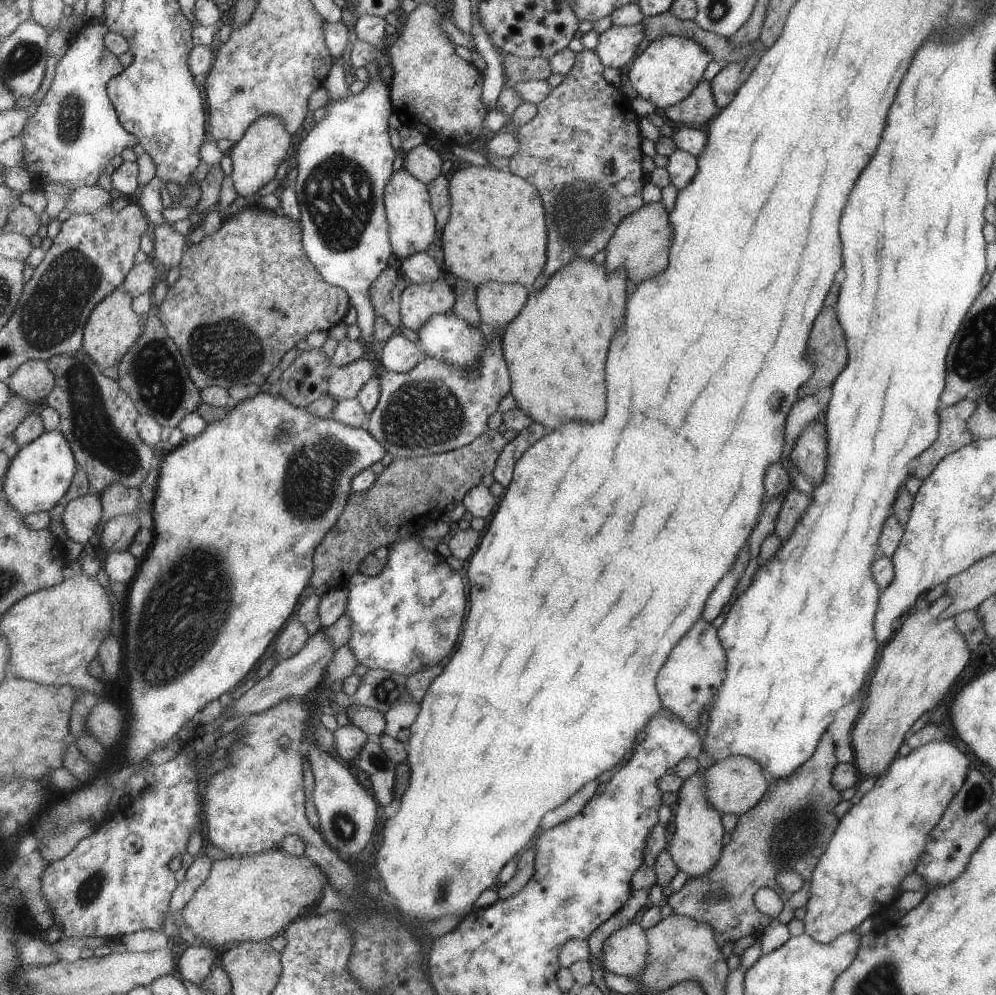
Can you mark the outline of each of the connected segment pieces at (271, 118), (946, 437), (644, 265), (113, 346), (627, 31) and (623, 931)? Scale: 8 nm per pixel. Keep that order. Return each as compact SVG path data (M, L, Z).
M266 114L253 122L243 139L234 143L234 147L229 152L234 160L234 171L231 177L237 194L244 198L255 196L267 182L271 182L277 176L279 164L287 160L291 144L293 144L293 136L279 115Z
M971 395L965 396L963 400L949 408L942 409L938 438L916 458L917 465L912 474L924 479L937 468L938 462L946 454L954 453L957 448L962 448L971 442L967 420L975 409L976 402Z
M661 201L640 206L634 213L623 217L613 236L605 248L604 267L610 273L614 270L625 269L632 280L651 278L665 270L667 266L667 248L671 244L672 228L669 212Z
M115 289L106 296L91 313L85 328L83 348L102 368L119 366L124 356L131 350L144 332L144 318L134 309L134 296L123 289Z
M640 22L631 26L611 24L598 36L593 51L605 68L617 70L629 64L643 37L644 30Z
M635 922L614 930L602 944L602 967L606 972L632 978L646 965L645 930Z

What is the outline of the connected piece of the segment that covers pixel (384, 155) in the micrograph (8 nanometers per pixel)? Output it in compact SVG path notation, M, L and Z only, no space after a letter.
M372 62L364 66L365 70L368 73L367 86L361 94L353 95L347 92L347 96L342 101L333 101L329 99L328 104L325 106L326 116L325 118L317 124L313 124L310 132L305 137L305 140L301 142L296 160L298 161L298 176L296 182L293 184L294 189L296 190L298 201L300 204L300 209L302 212L302 223L303 229L303 244L308 254L308 257L315 263L315 266L318 268L318 271L326 278L327 282L330 282L332 285L344 288L350 294L351 297L351 306L357 310L357 325L361 330L361 335L364 340L369 344L376 342L374 337L374 332L376 331L376 318L377 312L375 310L374 304L372 303L372 294L371 294L371 285L383 272L387 266L389 266L389 258L393 256L394 248L392 247L392 242L390 239L390 222L388 219L388 212L386 209L385 202L385 189L389 179L393 176L395 168L393 168L393 162L397 158L397 154L400 154L396 148L391 144L391 136L389 136L389 127L390 127L390 118L391 115L395 112L394 106L392 105L392 96L390 85L388 85L382 77L382 68L379 62Z

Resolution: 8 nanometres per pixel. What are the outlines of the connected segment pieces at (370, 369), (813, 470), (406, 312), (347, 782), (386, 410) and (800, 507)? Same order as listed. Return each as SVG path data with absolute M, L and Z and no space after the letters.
M361 357L351 364L338 367L330 378L329 394L336 401L354 399L359 391L369 382L377 372L376 359Z
M811 421L798 434L788 456L803 476L809 476L813 486L822 481L826 470L826 426Z
M445 278L424 283L409 282L402 294L402 324L418 333L431 317L445 314L454 306L455 292Z
M315 742L309 744L307 757L315 778L313 801L319 816L320 832L331 848L349 860L349 856L359 854L373 838L379 816L377 798L359 784L350 764L339 762L334 755L315 746Z
M488 333L486 352L475 369L461 369L445 361L425 356L411 372L383 370L380 381L382 395L367 418L366 428L394 459L427 457L446 453L471 444L489 430L489 418L500 410L501 401L512 392L512 376L502 346L503 335Z
M794 488L786 492L776 516L775 526L773 527L774 533L782 542L787 537L790 537L791 530L794 529L794 526L809 505L810 497L805 493Z

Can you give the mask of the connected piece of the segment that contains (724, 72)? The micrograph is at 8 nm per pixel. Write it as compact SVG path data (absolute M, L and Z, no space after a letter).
M744 62L727 63L710 80L713 87L714 101L719 110L734 100L735 93L742 85L742 68Z

